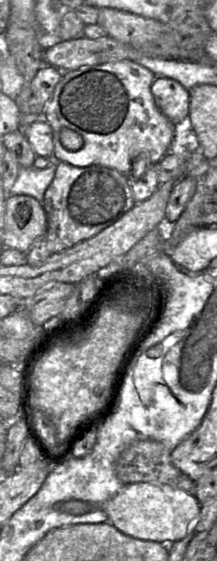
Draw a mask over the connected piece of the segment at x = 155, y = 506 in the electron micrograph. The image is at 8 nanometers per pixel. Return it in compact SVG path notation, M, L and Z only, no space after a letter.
M130 483L114 497L101 504L80 500L57 503L55 508L72 515L82 515L96 509L104 511L108 521L122 533L145 541L171 544L193 532L193 523L198 519L201 504L195 495L161 483Z

